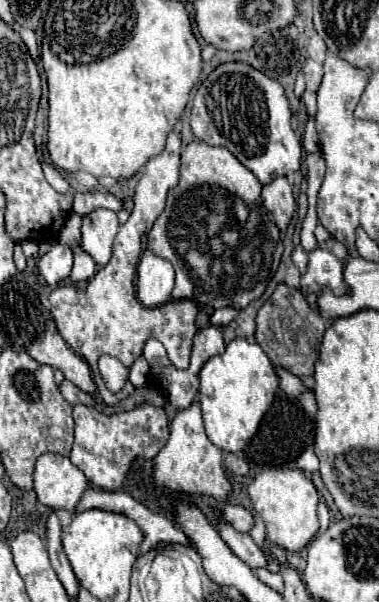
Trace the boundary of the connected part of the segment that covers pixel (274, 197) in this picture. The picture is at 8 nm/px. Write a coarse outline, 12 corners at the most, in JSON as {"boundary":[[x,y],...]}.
{"boundary":[[277,177],[263,187],[263,203],[285,231],[295,197],[289,181]]}

